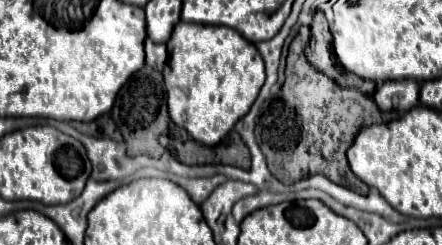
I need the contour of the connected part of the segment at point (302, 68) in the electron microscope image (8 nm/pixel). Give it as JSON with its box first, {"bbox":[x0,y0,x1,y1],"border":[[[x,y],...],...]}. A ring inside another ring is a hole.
{"bbox":[256,26,390,194],"border":[[[302,26],[288,50],[286,80],[280,88],[280,96],[262,110],[256,122],[258,146],[266,156],[268,170],[284,184],[298,182],[308,174],[324,174],[332,182],[368,194],[368,186],[352,174],[346,150],[352,146],[352,140],[362,126],[388,122],[390,114],[382,112],[374,100],[360,90],[340,88],[332,78],[316,70],[304,56],[308,40],[310,28]]]}

